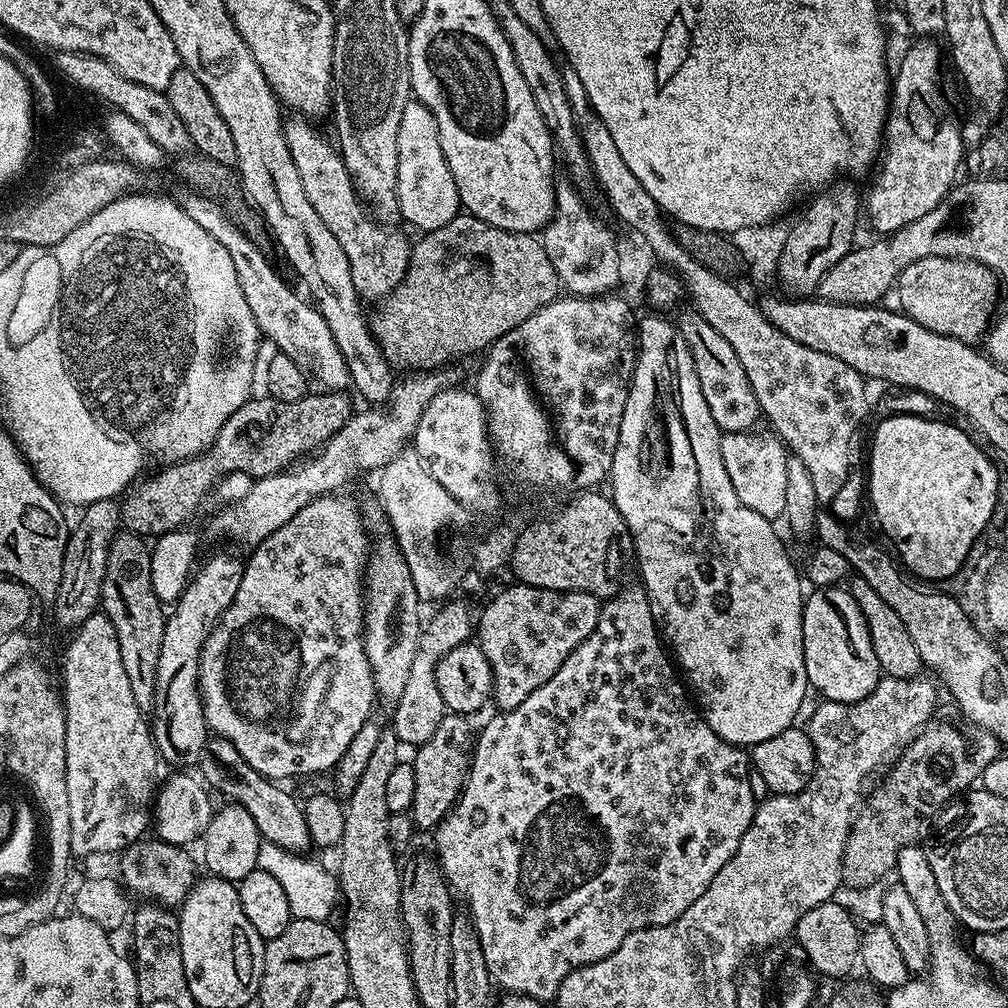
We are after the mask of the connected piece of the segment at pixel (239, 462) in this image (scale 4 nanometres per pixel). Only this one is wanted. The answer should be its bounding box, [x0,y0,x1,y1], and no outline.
[120,392,356,538]

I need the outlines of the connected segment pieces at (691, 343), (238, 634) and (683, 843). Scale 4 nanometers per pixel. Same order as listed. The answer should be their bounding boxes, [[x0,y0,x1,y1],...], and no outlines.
[[678,310,762,433],[198,494,378,782],[434,587,758,1002]]

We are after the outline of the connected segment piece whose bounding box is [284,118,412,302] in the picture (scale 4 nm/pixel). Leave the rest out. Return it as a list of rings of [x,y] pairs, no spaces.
[[[304,118],[292,119],[296,120],[284,120],[286,146],[290,146],[290,156],[294,158],[294,166],[298,166],[298,174],[302,177],[302,187],[306,189],[306,198],[310,198],[310,206],[318,210],[318,218],[326,222],[330,234],[334,234],[342,250],[346,250],[350,278],[354,278],[354,290],[364,302],[387,300],[390,293],[404,281],[408,259],[412,257],[410,240],[400,232],[391,232],[388,229],[391,227],[373,219],[356,191],[356,184],[346,170],[337,145],[331,139],[328,141],[312,125],[315,123]]]

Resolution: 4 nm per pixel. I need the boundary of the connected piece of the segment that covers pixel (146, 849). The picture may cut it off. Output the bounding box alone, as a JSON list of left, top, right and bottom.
[119,838,198,906]

